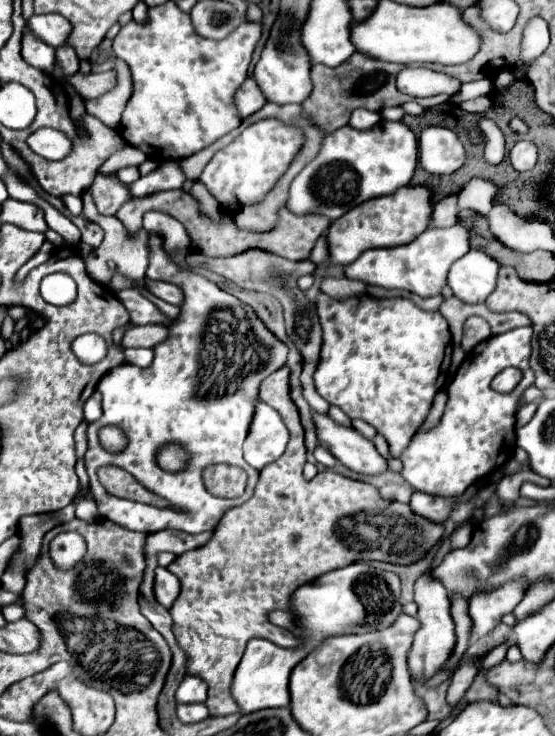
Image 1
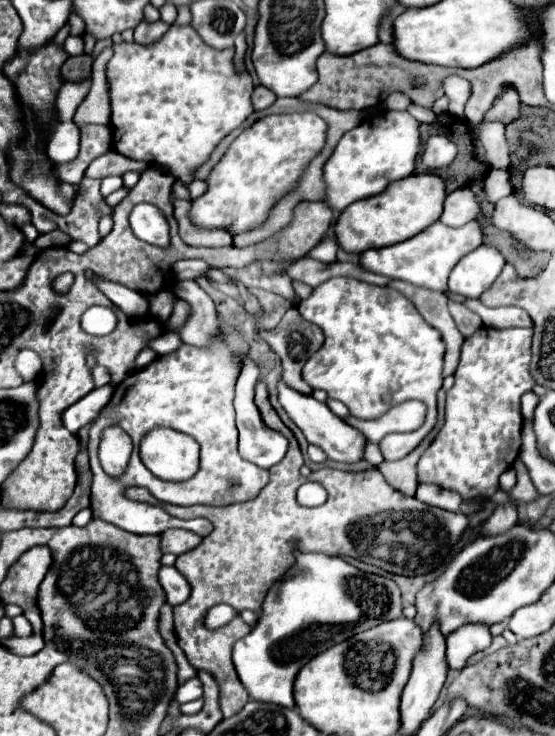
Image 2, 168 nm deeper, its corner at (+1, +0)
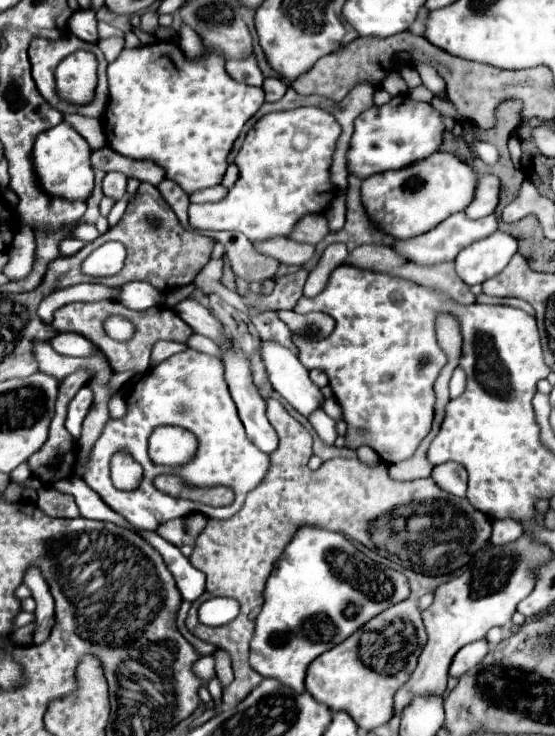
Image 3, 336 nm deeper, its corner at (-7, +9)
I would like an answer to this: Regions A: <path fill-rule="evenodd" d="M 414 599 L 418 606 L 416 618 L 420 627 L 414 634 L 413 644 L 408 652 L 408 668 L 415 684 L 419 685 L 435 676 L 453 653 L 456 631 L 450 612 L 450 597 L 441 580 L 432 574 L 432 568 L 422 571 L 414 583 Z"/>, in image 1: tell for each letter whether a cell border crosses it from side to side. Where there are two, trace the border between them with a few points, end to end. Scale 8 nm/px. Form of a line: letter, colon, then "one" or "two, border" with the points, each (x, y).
A: one

